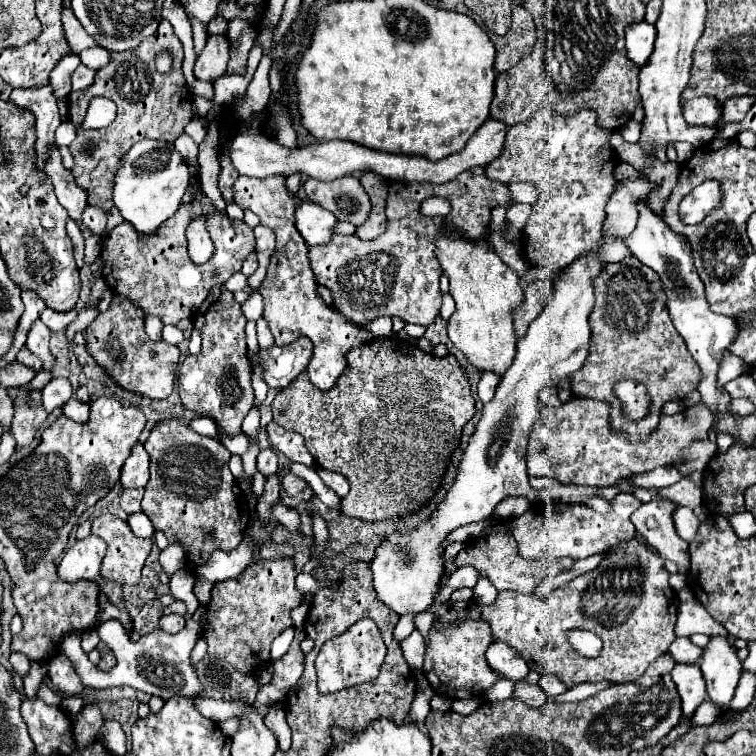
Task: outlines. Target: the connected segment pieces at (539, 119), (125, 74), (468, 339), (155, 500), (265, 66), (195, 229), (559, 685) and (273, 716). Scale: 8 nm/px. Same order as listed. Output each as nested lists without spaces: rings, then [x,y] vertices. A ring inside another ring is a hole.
[[[539,108],[529,120],[507,128],[501,156],[485,166],[485,174],[497,182],[529,182],[539,190],[533,214],[523,230],[523,252],[531,266],[565,268],[601,242],[605,206],[617,180],[613,176],[619,156],[609,144],[609,130],[597,124],[593,110],[561,116],[551,108]]]
[[[163,20],[157,32],[145,38],[135,50],[111,54],[109,64],[95,72],[95,80],[89,88],[77,94],[71,94],[69,104],[67,104],[69,122],[77,128],[77,138],[69,144],[69,152],[73,154],[73,160],[75,160],[71,174],[73,178],[77,178],[77,186],[87,190],[89,206],[97,206],[105,212],[113,208],[113,202],[111,202],[113,172],[117,164],[120,164],[121,154],[125,154],[133,144],[145,138],[175,142],[175,138],[183,134],[183,128],[193,118],[193,112],[191,112],[191,94],[183,78],[181,64],[183,64],[181,40],[175,36],[169,20]],[[163,50],[169,50],[169,54],[173,56],[173,66],[171,66],[171,72],[167,74],[159,74],[155,68],[155,58]],[[95,96],[113,100],[117,104],[117,118],[107,128],[83,130],[81,122],[85,118],[85,110]],[[87,140],[93,140],[97,146],[95,154],[91,156],[81,154],[81,144],[85,144]]]
[[[445,222],[435,238],[435,254],[443,276],[449,278],[449,294],[455,300],[455,312],[447,322],[449,340],[475,368],[503,374],[515,358],[517,340],[513,334],[511,310],[523,302],[519,276],[501,262],[489,242],[489,232],[481,240],[471,240],[453,224]]]
[[[167,418],[161,420],[149,434],[145,442],[145,450],[151,458],[151,478],[145,486],[145,496],[143,496],[143,512],[151,520],[155,532],[163,532],[167,536],[167,542],[181,542],[187,562],[197,568],[207,562],[211,552],[215,548],[221,550],[233,550],[241,542],[241,534],[249,524],[249,502],[243,490],[239,488],[237,480],[229,472],[229,458],[231,452],[215,438],[201,436],[193,430],[189,430],[185,420],[179,418]],[[207,530],[213,532],[213,538],[207,538]]]
[[[263,54],[259,68],[247,88],[247,94],[243,96],[243,100],[239,102],[239,106],[235,106],[235,114],[239,120],[247,120],[251,114],[257,114],[261,110],[265,110],[267,102],[269,102],[269,68],[271,68],[271,58],[269,54]]]
[[[197,216],[189,226],[187,226],[187,254],[193,264],[203,264],[205,260],[211,258],[213,254],[213,242],[207,240],[207,226],[205,218]]]
[[[551,674],[541,676],[539,684],[541,684],[543,692],[545,692],[545,694],[549,694],[549,696],[557,696],[557,694],[561,694],[561,692],[565,692],[565,690],[567,690],[567,688],[565,688],[565,684],[563,684],[557,676],[551,676]]]
[[[273,706],[267,712],[265,726],[269,730],[275,730],[277,740],[279,740],[279,750],[289,750],[289,746],[291,746],[291,732],[289,732],[289,724],[285,720],[285,710],[281,706]]]

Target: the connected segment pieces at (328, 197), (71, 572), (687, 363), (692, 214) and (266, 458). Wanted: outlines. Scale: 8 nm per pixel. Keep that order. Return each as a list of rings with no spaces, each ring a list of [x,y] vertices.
[[[355,176],[335,178],[331,182],[309,178],[303,188],[311,202],[329,210],[337,220],[347,220],[359,226],[369,216],[369,196]]]
[[[93,534],[83,540],[77,540],[61,558],[59,564],[61,580],[77,582],[97,578],[105,550],[107,550],[105,542]]]
[[[629,256],[621,262],[607,264],[601,268],[595,280],[595,308],[589,316],[591,326],[591,348],[585,366],[569,376],[571,390],[579,398],[593,398],[619,404],[613,396],[613,386],[619,378],[631,378],[643,382],[651,394],[651,412],[643,422],[621,422],[621,430],[631,442],[643,442],[655,428],[657,416],[665,402],[679,402],[701,382],[701,370],[693,362],[683,338],[673,328],[667,312],[665,290],[657,274]]]
[[[707,180],[693,188],[679,204],[679,216],[685,224],[699,224],[709,212],[721,204],[721,190],[717,180]]]
[[[265,448],[259,452],[257,456],[257,470],[263,474],[263,476],[271,476],[277,472],[277,456],[271,448]]]

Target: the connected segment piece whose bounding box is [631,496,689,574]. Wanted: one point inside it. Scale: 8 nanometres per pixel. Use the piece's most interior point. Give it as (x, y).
(654, 521)

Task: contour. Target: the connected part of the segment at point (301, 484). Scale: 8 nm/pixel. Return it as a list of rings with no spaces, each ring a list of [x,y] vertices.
[[[293,474],[283,476],[281,484],[283,484],[283,488],[285,488],[285,492],[287,492],[289,496],[297,496],[299,492],[303,492],[303,490],[307,488],[307,482],[305,482],[303,478],[299,478],[299,476],[293,476]]]

